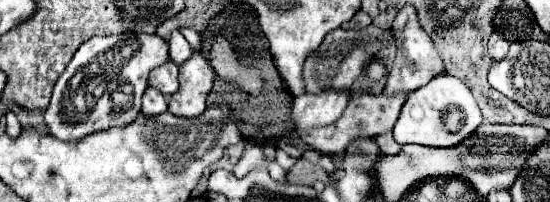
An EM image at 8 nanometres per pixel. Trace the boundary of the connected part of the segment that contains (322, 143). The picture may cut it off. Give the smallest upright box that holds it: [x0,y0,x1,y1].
[302,92,406,154]

